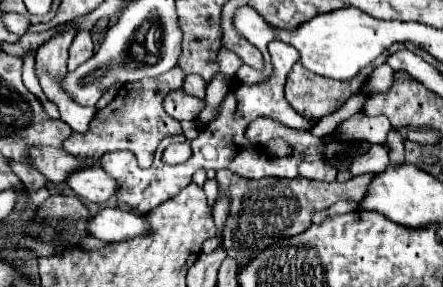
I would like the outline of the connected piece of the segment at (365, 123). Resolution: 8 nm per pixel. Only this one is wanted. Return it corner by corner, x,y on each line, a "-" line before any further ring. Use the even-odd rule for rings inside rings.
364,112
354,114
338,126
338,132
346,140
368,140
372,144
386,144
386,134
390,132
390,122
384,116
366,116

